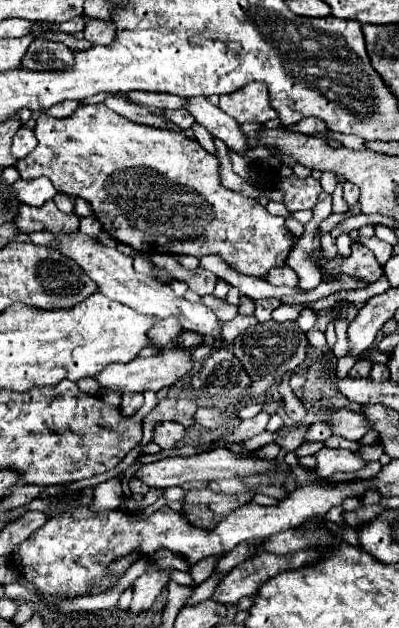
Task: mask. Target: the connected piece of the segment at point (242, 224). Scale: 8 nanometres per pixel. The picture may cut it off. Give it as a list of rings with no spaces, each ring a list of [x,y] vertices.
[[[80,104],[68,118],[42,114],[36,120],[34,134],[38,138],[38,146],[26,158],[16,162],[20,176],[24,180],[46,176],[58,192],[84,198],[92,206],[104,230],[138,252],[174,256],[192,254],[196,258],[204,254],[218,254],[236,272],[264,278],[270,268],[282,266],[292,250],[292,236],[284,226],[284,218],[272,216],[258,200],[224,188],[220,184],[216,156],[206,152],[198,140],[190,140],[174,130],[134,124],[128,118],[106,110],[104,104]]]

